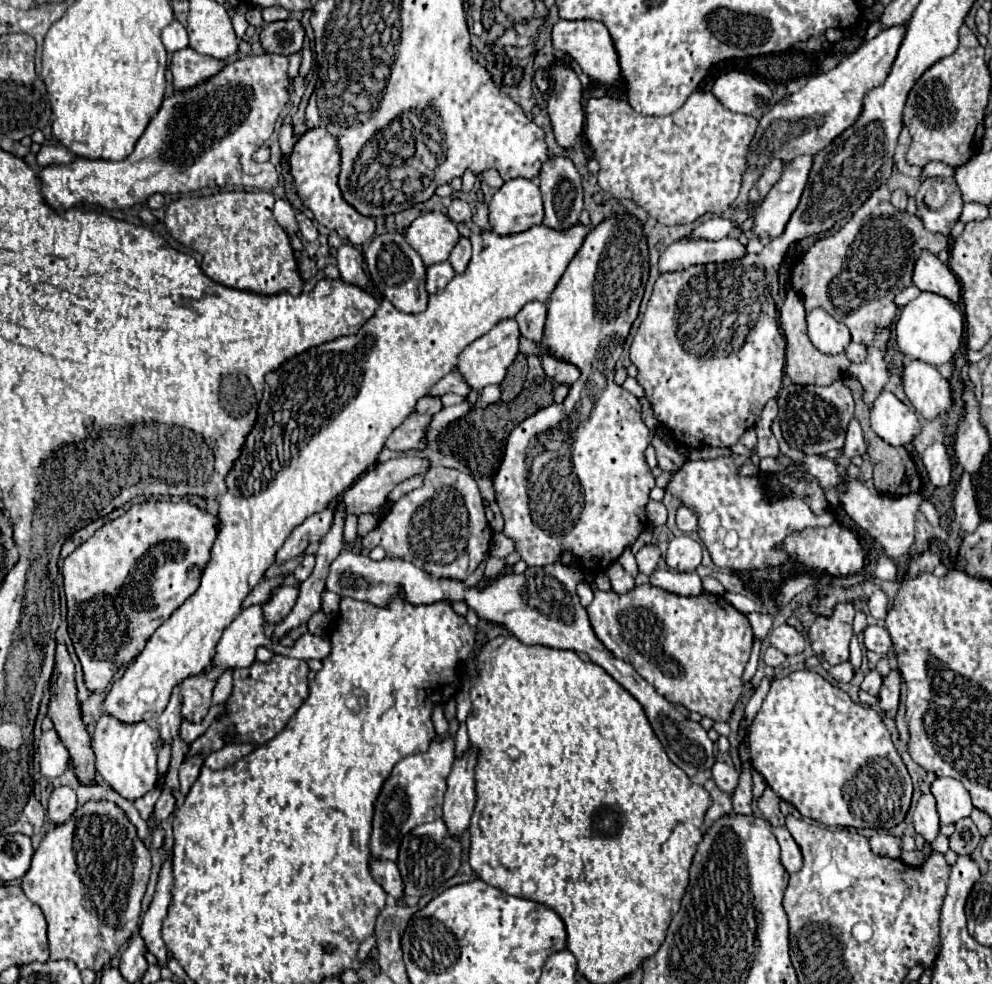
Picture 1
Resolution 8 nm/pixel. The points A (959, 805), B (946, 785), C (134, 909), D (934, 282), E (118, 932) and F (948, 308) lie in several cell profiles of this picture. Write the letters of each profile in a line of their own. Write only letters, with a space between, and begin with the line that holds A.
A B
C E
D
F

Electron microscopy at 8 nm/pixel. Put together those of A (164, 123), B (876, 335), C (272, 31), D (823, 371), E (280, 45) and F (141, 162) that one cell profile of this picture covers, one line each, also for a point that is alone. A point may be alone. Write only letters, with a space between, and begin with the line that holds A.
A F
B
C E
D

